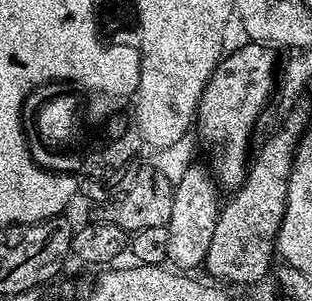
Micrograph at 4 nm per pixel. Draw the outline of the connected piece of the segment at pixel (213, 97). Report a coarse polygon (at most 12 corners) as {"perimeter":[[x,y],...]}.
{"perimeter":[[248,41],[211,73],[195,131],[216,182],[240,187],[279,75]]}

